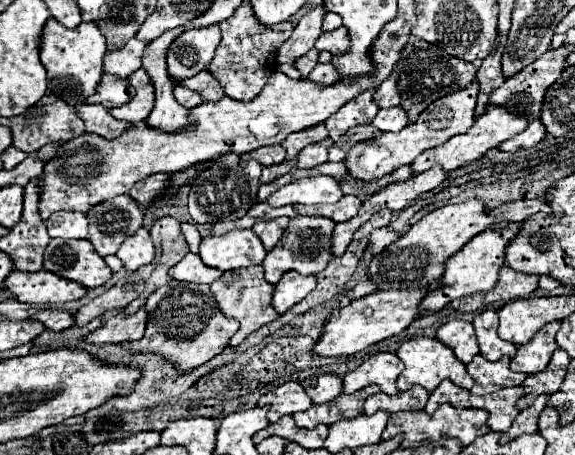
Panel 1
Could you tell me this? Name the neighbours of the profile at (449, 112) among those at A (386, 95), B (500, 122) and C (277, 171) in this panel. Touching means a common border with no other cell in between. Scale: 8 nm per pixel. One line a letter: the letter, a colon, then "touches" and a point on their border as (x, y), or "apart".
A: apart
B: touches (445, 141)
C: apart

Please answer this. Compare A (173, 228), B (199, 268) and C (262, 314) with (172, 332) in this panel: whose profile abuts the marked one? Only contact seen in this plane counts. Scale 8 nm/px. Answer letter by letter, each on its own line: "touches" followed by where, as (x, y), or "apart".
A: touches (152, 293)
B: touches (190, 281)
C: touches (224, 314)

